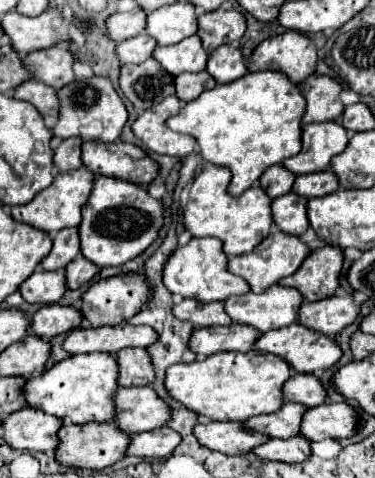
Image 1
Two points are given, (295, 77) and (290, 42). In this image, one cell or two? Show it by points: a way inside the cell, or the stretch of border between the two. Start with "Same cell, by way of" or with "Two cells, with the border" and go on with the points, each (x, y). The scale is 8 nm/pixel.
Same cell, by way of (287, 54)

